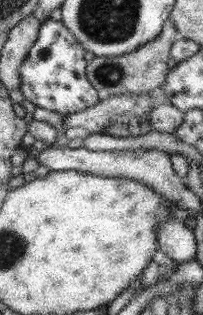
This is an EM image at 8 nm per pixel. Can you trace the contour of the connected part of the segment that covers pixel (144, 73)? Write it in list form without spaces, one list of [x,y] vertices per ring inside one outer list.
[[[166,20],[161,33],[136,51],[118,56],[94,56],[87,63],[86,75],[101,96],[119,96],[120,94],[146,94],[156,87],[164,85],[168,69],[168,59],[172,44],[178,39],[178,31]]]

